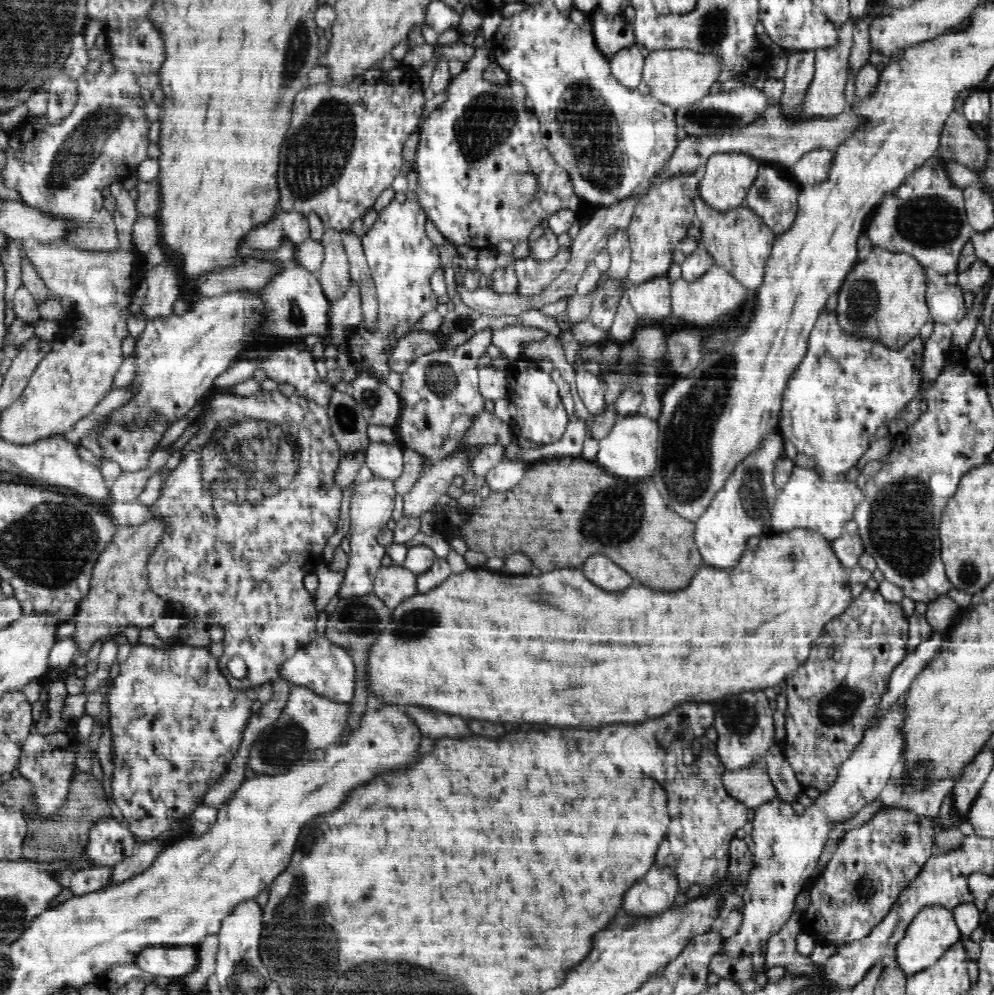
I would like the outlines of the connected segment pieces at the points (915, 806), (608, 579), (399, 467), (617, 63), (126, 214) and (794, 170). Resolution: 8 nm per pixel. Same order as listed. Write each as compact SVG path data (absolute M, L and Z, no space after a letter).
M965 768L958 777L932 782L926 788L906 788L906 790L902 790L906 806L910 806L910 810L920 814L920 816L930 816L933 820L936 819L938 812L940 812L940 806L942 806L942 800L952 792L954 786L964 776L964 772Z
M593 553L585 559L582 566L588 580L606 591L622 591L635 583L630 574L618 563L612 562L608 555Z
M371 442L365 450L365 465L378 478L395 481L403 471L403 445Z
M636 43L628 48L618 50L610 58L611 73L626 87L636 89L642 82L642 70L645 58Z
M114 182L110 186L110 195L116 199L116 206L113 212L113 219L116 224L116 235L120 240L122 250L133 249L131 242L131 232L136 217L136 201L130 196L130 191L126 190L122 182Z
M816 149L807 152L787 170L797 184L814 184L824 182L828 175L829 167L832 166L833 151L828 149Z

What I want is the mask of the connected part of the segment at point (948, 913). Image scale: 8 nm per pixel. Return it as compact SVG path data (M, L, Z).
M940 905L924 907L912 919L904 938L896 945L894 959L906 976L912 976L912 974L932 966L939 958L943 957L943 954L952 945L955 945L962 938L964 936L956 924L954 911Z

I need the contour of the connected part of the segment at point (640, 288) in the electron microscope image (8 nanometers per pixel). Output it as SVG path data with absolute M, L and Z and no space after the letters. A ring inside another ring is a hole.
M658 277L631 286L628 301L642 321L662 321L668 318L671 309L671 282L667 277Z

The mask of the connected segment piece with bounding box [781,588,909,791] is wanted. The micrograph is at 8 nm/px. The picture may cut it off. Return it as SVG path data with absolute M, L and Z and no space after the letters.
M865 588L860 595L855 598L848 608L838 617L832 619L828 624L824 625L823 633L813 642L811 651L809 652L808 658L795 670L794 673L788 675L785 681L787 682L786 696L788 709L786 710L786 741L781 745L784 755L787 757L791 768L796 774L798 783L801 785L803 790L809 788L815 788L816 790L825 791L836 782L836 778L839 777L840 768L843 762L853 754L854 750L859 746L860 742L863 741L864 734L874 722L876 714L879 713L879 709L882 705L882 698L886 694L887 690L890 689L890 678L896 668L900 664L900 661L908 655L908 629L909 622L906 622L904 614L902 614L902 608L896 606L896 604L888 604L884 600L884 597L880 595L878 589L867 589Z

